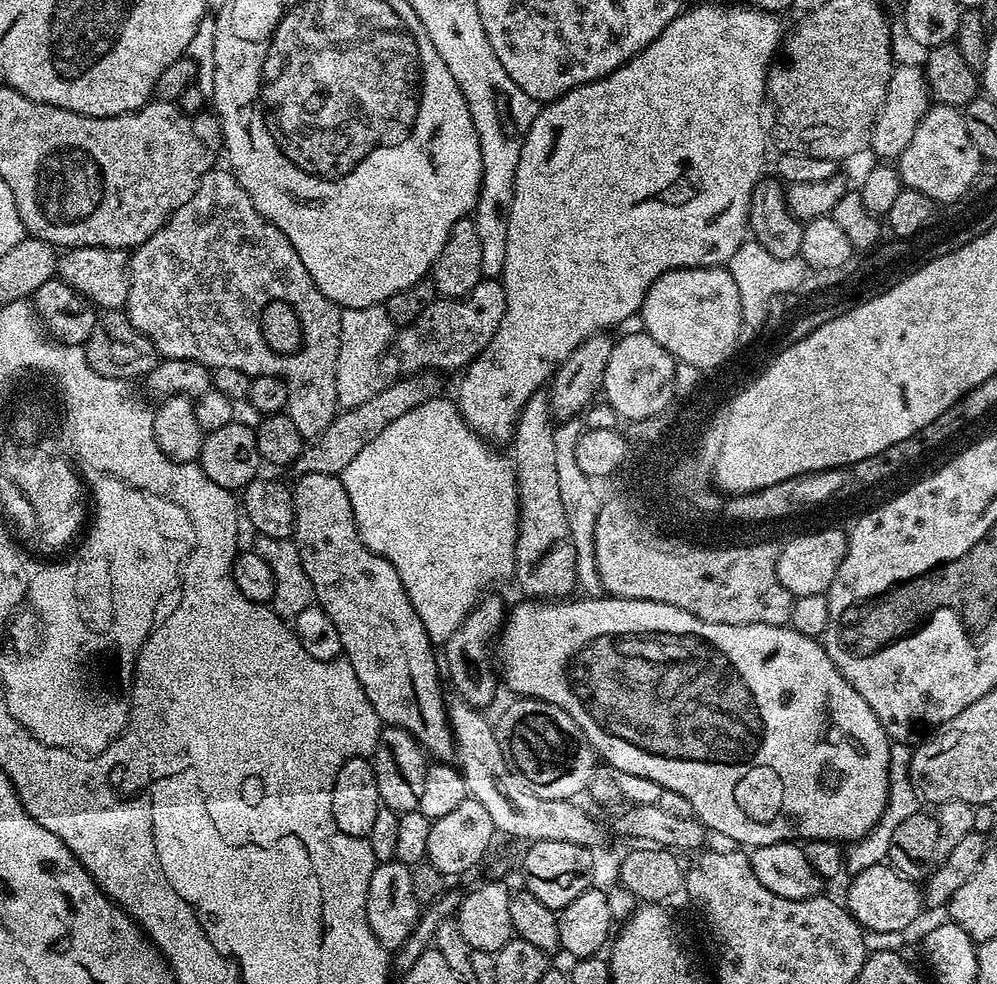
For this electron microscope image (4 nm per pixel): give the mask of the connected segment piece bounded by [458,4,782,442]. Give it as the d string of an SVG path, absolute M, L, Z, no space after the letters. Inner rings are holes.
M700 4L697 8L691 8L689 7L681 12L679 16L676 16L674 22L670 22L670 26L666 26L666 30L662 30L662 34L658 34L658 38L654 42L650 42L650 46L646 46L646 50L639 52L618 70L611 72L600 80L578 86L574 90L562 94L557 100L547 101L541 107L540 113L534 118L530 130L526 134L524 145L522 146L522 154L518 158L518 170L514 174L514 202L510 202L510 210L506 214L508 222L508 229L506 230L506 262L504 263L504 271L502 273L502 283L506 290L506 314L502 318L502 322L498 326L490 346L486 346L486 350L479 352L476 359L468 365L466 371L461 375L465 376L460 380L458 407L462 418L479 436L484 437L485 441L511 441L516 430L516 419L520 416L522 408L526 406L530 394L541 391L551 381L552 377L556 375L558 369L564 365L566 358L570 358L570 354L574 354L574 350L578 350L578 346L582 346L582 342L586 342L586 338L607 333L609 330L612 330L608 328L622 323L623 320L630 319L631 316L635 317L644 304L644 299L650 290L650 286L659 276L679 268L718 268L727 265L729 258L734 254L734 250L738 250L738 246L742 246L749 235L748 211L752 201L752 191L756 183L762 179L763 172L760 171L764 168L764 128L760 125L760 107L766 104L768 70L772 67L774 57L782 44L782 32L780 36L781 17L771 12L761 12L755 6L749 6L749 8L723 8L720 4Z

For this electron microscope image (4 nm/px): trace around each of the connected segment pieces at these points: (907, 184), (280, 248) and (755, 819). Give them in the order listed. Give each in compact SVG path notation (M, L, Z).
M933 103L922 122L918 122L918 130L914 130L910 146L906 146L898 157L900 183L904 188L913 188L926 194L934 202L940 203L941 200L951 205L973 191L981 163L978 146L970 142L963 111L949 104Z
M223 167L211 168L202 177L198 190L194 190L194 198L186 202L186 206L179 208L158 231L146 242L142 242L131 253L128 261L128 297L123 311L128 314L128 321L141 332L156 348L157 357L165 360L189 360L205 364L210 370L230 366L234 370L242 370L247 376L278 376L288 385L288 406L286 415L294 426L298 426L298 434L306 438L315 438L330 426L338 411L338 390L336 389L336 367L338 366L338 346L340 345L340 314L341 309L332 304L314 286L314 278L306 274L306 266L302 266L302 258L294 250L294 246L257 210L250 194L237 182L231 171L222 170Z
M524 598L521 599L521 604L516 604L513 608L511 605L510 611L507 613L504 621L504 627L498 637L498 664L502 669L503 687L505 684L510 691L517 692L515 694L517 697L545 700L562 710L566 710L566 714L570 714L570 718L574 718L574 722L578 722L578 726L586 734L586 738L591 742L593 748L596 749L597 757L603 763L605 760L609 764L609 766L607 765L609 769L616 768L612 770L615 770L617 773L642 774L642 778L650 778L654 782L661 784L666 792L682 794L682 798L687 798L690 802L696 819L700 820L705 828L711 830L715 835L717 832L718 835L725 836L728 840L733 840L736 843L733 845L736 846L757 848L758 846L766 846L767 844L777 844L780 840L790 840L793 842L803 842L806 840L855 842L863 838L876 825L878 818L882 818L882 810L886 806L886 798L888 797L888 763L890 762L890 750L888 749L890 737L888 731L884 729L882 722L878 722L874 710L870 710L870 706L866 706L866 698L862 698L862 694L858 694L858 690L854 690L854 686L850 686L850 682L846 682L846 678L840 673L840 667L828 657L828 651L824 649L823 643L819 639L807 636L806 634L798 634L791 626L770 626L769 624L739 624L738 626L730 626L729 624L702 622L694 614L690 614L686 610L678 610L678 606L670 606L669 604L654 602L653 600L622 600L619 598L576 599L560 598L555 602L541 602L536 598Z

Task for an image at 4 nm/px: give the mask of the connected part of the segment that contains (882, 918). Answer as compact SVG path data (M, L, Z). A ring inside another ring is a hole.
M891 864L866 866L866 870L855 873L848 884L848 913L869 932L903 932L920 916L922 909L922 892L913 881L907 880Z

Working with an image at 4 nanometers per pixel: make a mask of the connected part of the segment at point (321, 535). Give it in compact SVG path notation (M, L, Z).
M306 474L295 482L297 484L291 485L296 515L294 539L302 558L302 570L306 570L312 583L315 603L330 618L330 622L338 626L343 655L348 664L354 666L354 674L358 674L358 682L362 682L366 698L370 698L381 722L387 727L401 728L414 734L414 738L433 761L455 761L456 739L452 737L452 729L448 727L448 704L444 700L443 690L440 689L442 668L441 665L440 668L436 665L438 652L398 578L398 570L394 570L394 566L386 562L386 558L374 554L362 542L360 531L354 522L354 510L350 506L350 498L340 476Z

